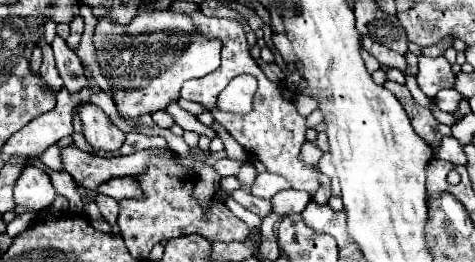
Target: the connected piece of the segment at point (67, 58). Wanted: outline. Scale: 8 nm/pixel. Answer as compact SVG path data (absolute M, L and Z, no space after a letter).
M55 36L53 40L53 52L55 52L55 62L57 62L57 70L59 70L59 76L63 78L65 82L65 88L69 92L77 92L81 90L85 84L87 84L87 78L85 78L85 72L83 72L83 66L81 66L81 60L75 56L75 52L67 46L67 42L59 36Z

